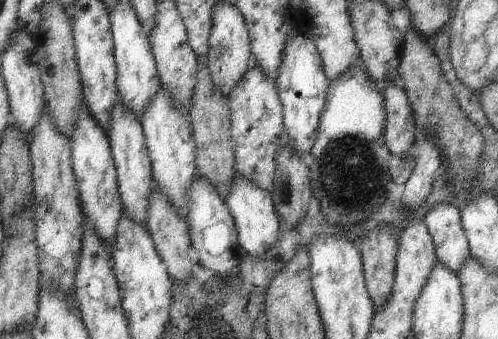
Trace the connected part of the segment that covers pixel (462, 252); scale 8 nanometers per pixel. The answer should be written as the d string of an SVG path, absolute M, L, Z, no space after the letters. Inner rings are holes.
M437 205L426 213L422 222L432 238L434 262L457 274L469 256L468 242L458 210L450 205Z

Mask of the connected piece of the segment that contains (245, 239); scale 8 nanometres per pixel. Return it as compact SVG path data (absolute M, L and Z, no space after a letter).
M239 175L232 182L232 189L224 202L236 223L237 238L240 239L242 252L252 259L261 257L264 252L278 239L278 219L272 208L270 192L254 185Z

